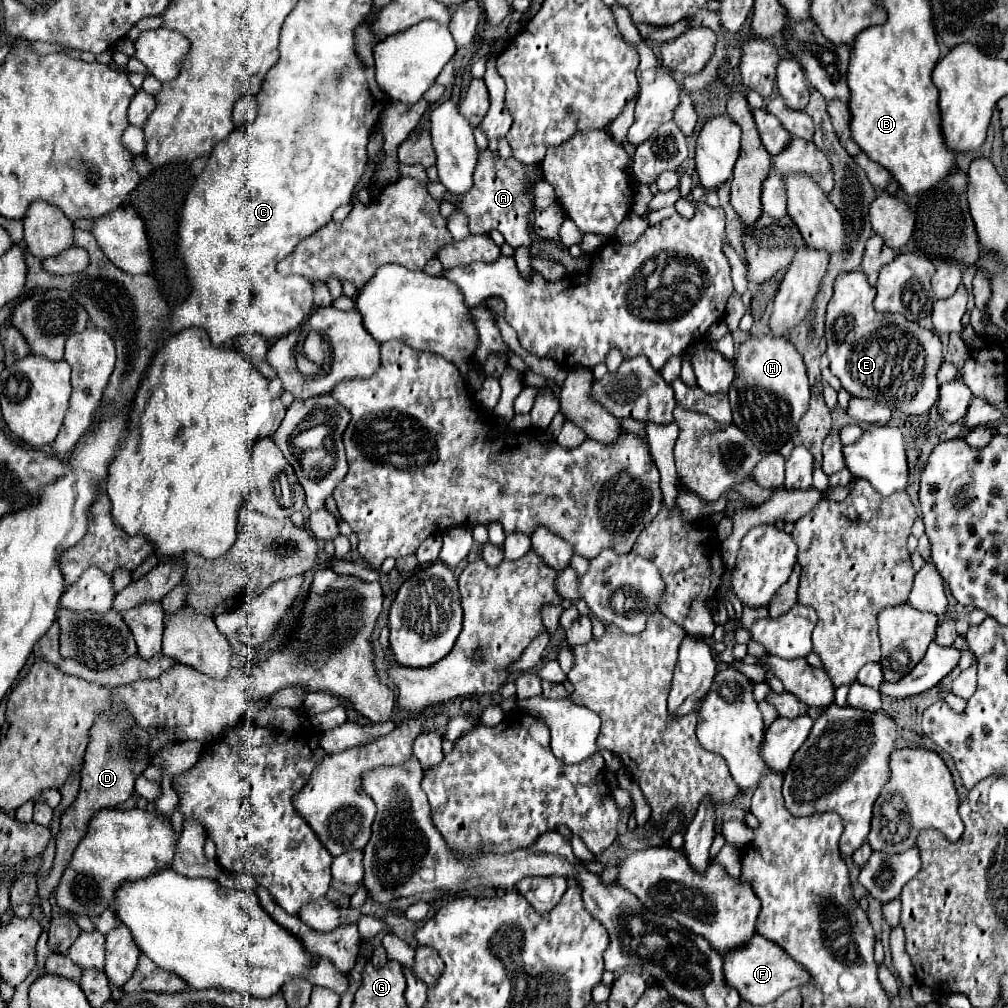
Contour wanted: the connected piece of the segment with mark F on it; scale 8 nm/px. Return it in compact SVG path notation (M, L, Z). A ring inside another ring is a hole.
M755 935L747 947L739 951L729 951L725 953L725 979L729 985L733 985L741 999L749 1001L751 1005L769 1005L773 1003L779 995L783 995L791 987L801 987L811 981L811 975L793 961L777 943Z

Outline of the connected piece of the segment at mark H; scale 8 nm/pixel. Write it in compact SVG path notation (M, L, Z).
M749 335L739 345L735 359L735 379L729 389L733 423L745 431L761 453L779 451L795 433L799 419L809 409L809 381L801 353L789 339L773 339L773 335Z

